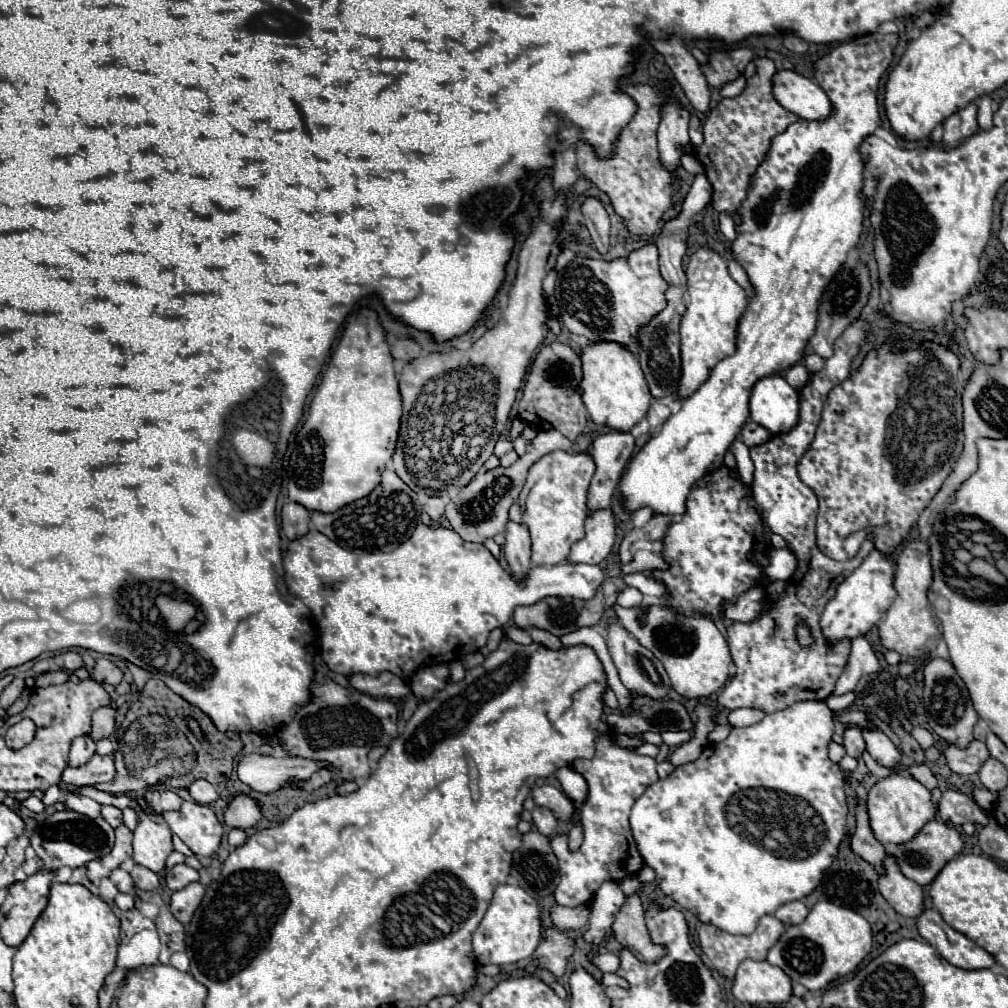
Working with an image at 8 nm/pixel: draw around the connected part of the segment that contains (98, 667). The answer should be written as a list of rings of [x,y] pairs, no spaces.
[[[101,658],[101,660],[97,660],[97,664],[95,664],[93,678],[95,678],[99,684],[117,686],[117,684],[123,680],[123,672],[121,672],[113,662],[109,662],[107,658]]]

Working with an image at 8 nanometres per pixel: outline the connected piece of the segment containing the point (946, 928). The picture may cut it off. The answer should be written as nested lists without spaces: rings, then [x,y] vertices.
[[[923,910],[923,914],[917,918],[919,934],[953,966],[963,970],[981,970],[981,968],[993,968],[995,958],[979,948],[973,940],[963,936],[961,932],[953,930],[937,910]]]

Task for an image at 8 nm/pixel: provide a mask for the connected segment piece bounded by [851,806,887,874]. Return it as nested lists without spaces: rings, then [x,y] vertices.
[[[859,806],[857,808],[857,830],[851,838],[851,848],[857,856],[861,856],[865,862],[869,862],[877,874],[885,874],[883,868],[883,860],[885,860],[885,850],[883,844],[875,840],[871,828],[869,828],[869,820],[867,820],[867,808]]]

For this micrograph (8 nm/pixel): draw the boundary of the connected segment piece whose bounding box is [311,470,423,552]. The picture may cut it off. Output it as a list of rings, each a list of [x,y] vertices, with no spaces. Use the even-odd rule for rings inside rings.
[[[385,470],[381,476],[381,484],[365,498],[333,512],[333,514],[311,514],[311,524],[315,530],[323,532],[329,540],[347,548],[349,552],[391,552],[403,540],[407,540],[419,524],[423,508],[419,504],[417,494],[393,472]]]

